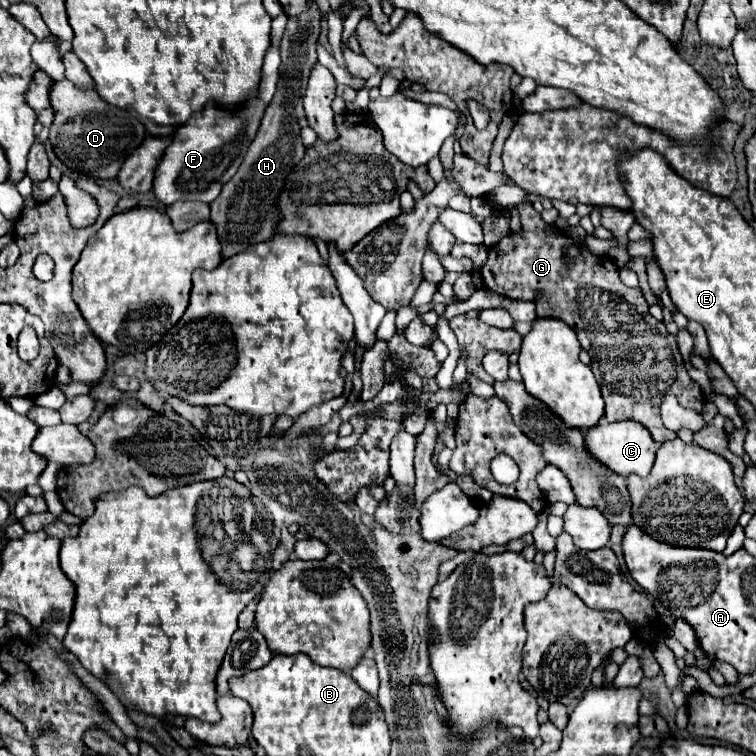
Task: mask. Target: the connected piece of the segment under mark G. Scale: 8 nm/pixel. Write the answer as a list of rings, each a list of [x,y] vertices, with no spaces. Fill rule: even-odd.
[[[519,204],[521,224],[525,234],[509,234],[499,244],[489,250],[489,258],[481,270],[483,284],[491,292],[497,292],[511,300],[529,300],[537,306],[537,318],[557,318],[569,324],[581,342],[581,348],[591,356],[591,370],[601,386],[603,400],[605,400],[605,420],[607,422],[621,422],[621,420],[635,420],[643,424],[657,444],[675,438],[673,432],[663,428],[659,420],[659,406],[663,396],[673,394],[677,400],[695,412],[703,412],[705,396],[697,382],[685,370],[685,362],[677,348],[677,342],[671,334],[667,334],[665,324],[655,320],[649,314],[649,304],[639,288],[629,288],[619,280],[619,268],[609,256],[595,256],[583,244],[573,242],[569,236],[559,234],[555,226],[547,226],[539,212],[533,210],[531,204]],[[563,246],[569,248],[567,256],[563,254]],[[643,324],[647,324],[647,334],[657,332],[655,338],[643,338]]]

